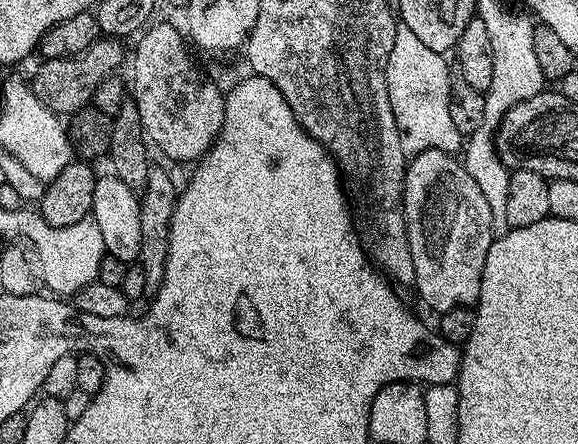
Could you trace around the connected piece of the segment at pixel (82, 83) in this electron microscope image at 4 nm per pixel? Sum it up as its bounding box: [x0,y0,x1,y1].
[29,38,123,118]

